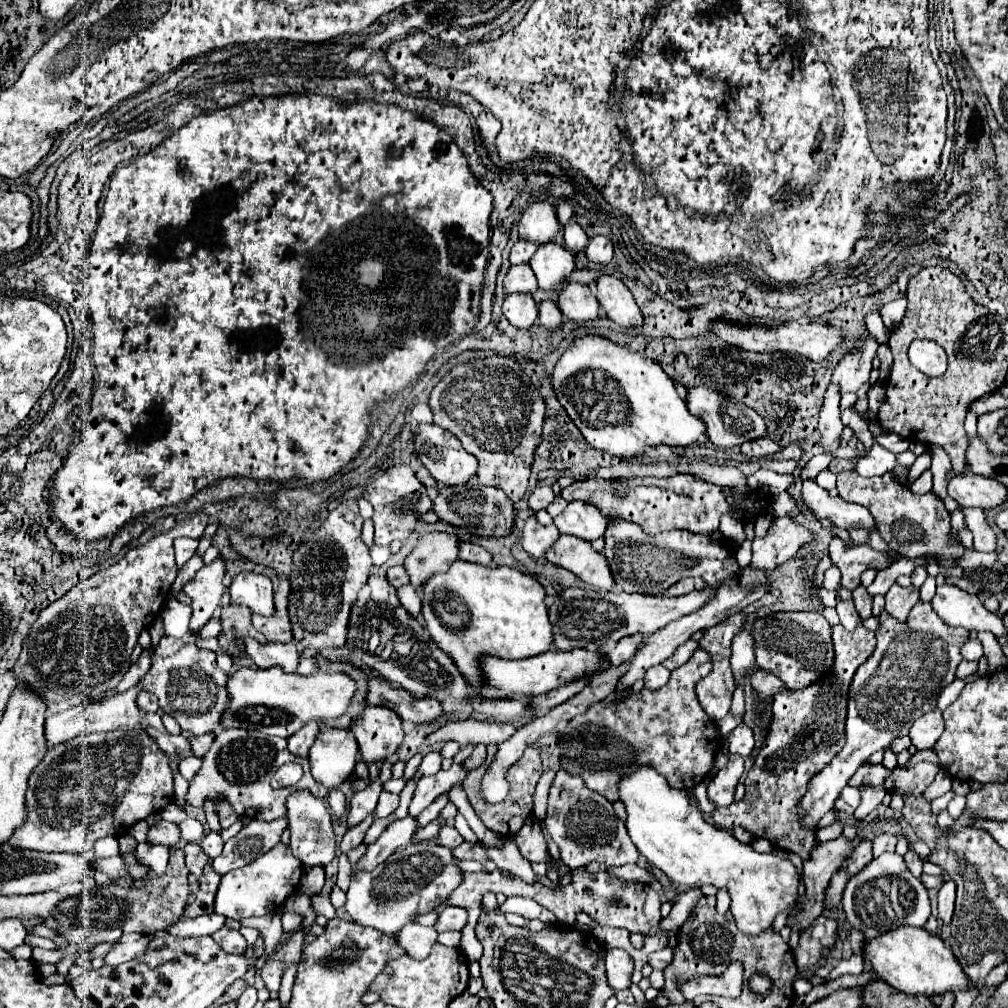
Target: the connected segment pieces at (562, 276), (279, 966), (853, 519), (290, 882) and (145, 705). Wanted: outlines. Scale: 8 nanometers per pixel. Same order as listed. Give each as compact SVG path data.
M548 241L538 245L530 259L530 267L538 277L540 289L554 289L570 279L568 275L574 271L574 255L556 241Z
M276 959L260 963L260 977L262 977L262 981L264 981L264 985L266 985L266 989L270 993L280 989L280 981L282 981L284 969L286 969L286 965L282 961L276 961Z
M804 481L800 501L802 507L814 513L816 519L826 517L840 529L848 529L848 527L866 527L870 531L874 529L870 511L866 511L866 507L848 503L842 497L830 497L826 489L816 485L816 481Z
M280 843L278 847L260 855L246 867L234 869L220 879L214 911L238 921L244 917L266 915L268 911L274 911L276 907L280 907L284 899L298 889L300 875L302 875L302 863L292 855L290 847L284 847Z
M140 691L136 703L146 713L156 713L158 711L158 699L154 699L154 695L150 695L148 691Z

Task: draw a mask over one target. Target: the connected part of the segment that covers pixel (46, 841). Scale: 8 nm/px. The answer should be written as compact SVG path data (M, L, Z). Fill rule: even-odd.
M114 729L106 733L82 733L66 743L60 743L44 755L32 771L26 791L28 819L10 839L12 847L34 849L46 853L84 853L102 837L126 833L136 821L158 813L174 801L174 775L168 767L166 753L144 731Z

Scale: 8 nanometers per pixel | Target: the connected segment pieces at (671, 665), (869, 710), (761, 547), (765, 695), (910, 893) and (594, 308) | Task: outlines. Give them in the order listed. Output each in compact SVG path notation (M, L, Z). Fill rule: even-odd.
M690 639L690 641L682 643L682 645L680 645L680 647L674 651L674 655L672 655L672 657L668 657L668 659L666 659L662 665L664 665L664 667L668 667L668 669L672 671L672 669L676 669L676 667L684 665L684 663L686 663L686 661L692 657L692 653L694 653L696 649L698 649L698 643Z
M916 603L906 621L898 621L886 611L878 619L878 645L870 659L858 667L850 685L846 745L830 767L814 775L806 799L802 801L802 819L806 819L810 827L816 827L820 818L834 807L844 783L848 783L874 751L886 749L896 737L908 735L912 723L920 715L936 709L936 699L942 689L954 681L956 667L962 661L960 647L968 639L968 631L962 627L948 627L936 611L932 611L930 603Z
M774 517L768 535L756 537L752 543L752 565L762 567L770 573L776 565L792 559L798 549L810 543L812 539L814 533L802 523L796 523L790 517Z
M756 669L750 675L750 681L752 681L752 685L756 689L756 695L758 695L758 713L764 707L764 703L768 699L772 699L774 691L782 691L784 689L784 683L776 675L772 675L772 673L764 671L764 669Z
M884 853L878 859L874 859L870 865L866 865L858 875L850 877L848 885L846 885L846 893L844 893L844 913L846 913L846 921L860 929L864 933L864 937L874 937L874 935L882 935L894 927L922 927L926 923L926 919L930 917L930 899L928 899L928 891L922 885L922 881L918 877L914 877L904 859L898 853Z
M566 283L558 295L558 309L570 321L586 323L598 317L598 299L592 295L588 285L582 283Z

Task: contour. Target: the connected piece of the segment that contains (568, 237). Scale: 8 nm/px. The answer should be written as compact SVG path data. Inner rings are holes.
M568 221L564 225L564 241L566 241L566 247L570 251L582 251L582 249L586 249L588 237L576 221Z

